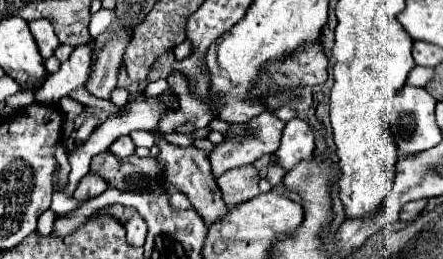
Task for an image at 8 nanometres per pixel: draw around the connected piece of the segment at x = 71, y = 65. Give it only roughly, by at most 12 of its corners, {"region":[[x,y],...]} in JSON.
{"region":[[91,44],[77,46],[69,60],[35,90],[35,100],[57,104],[85,86]]}

